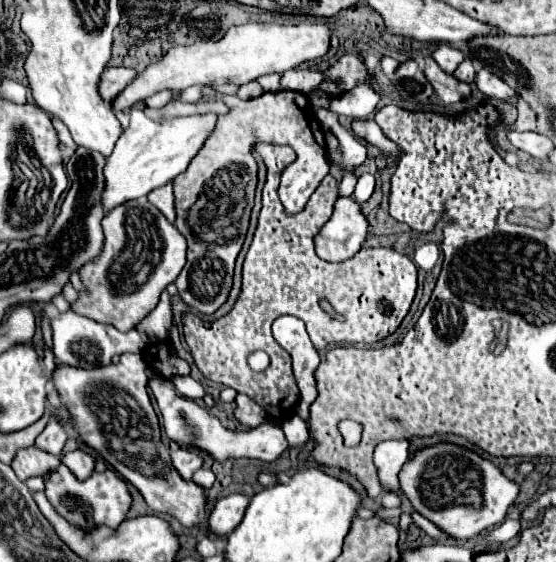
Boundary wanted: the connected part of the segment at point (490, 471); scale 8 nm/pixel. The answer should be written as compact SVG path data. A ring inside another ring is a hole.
M435 445L415 453L399 473L401 491L415 511L435 523L451 539L463 543L505 519L507 507L515 501L519 487L509 481L491 461L457 445Z

